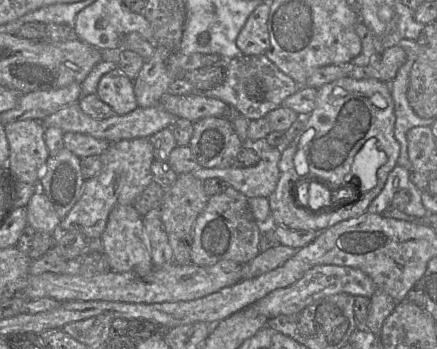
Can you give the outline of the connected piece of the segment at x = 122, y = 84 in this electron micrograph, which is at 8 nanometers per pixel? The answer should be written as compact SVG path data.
M114 68L100 78L96 95L117 115L125 115L138 107L133 81L118 68Z

